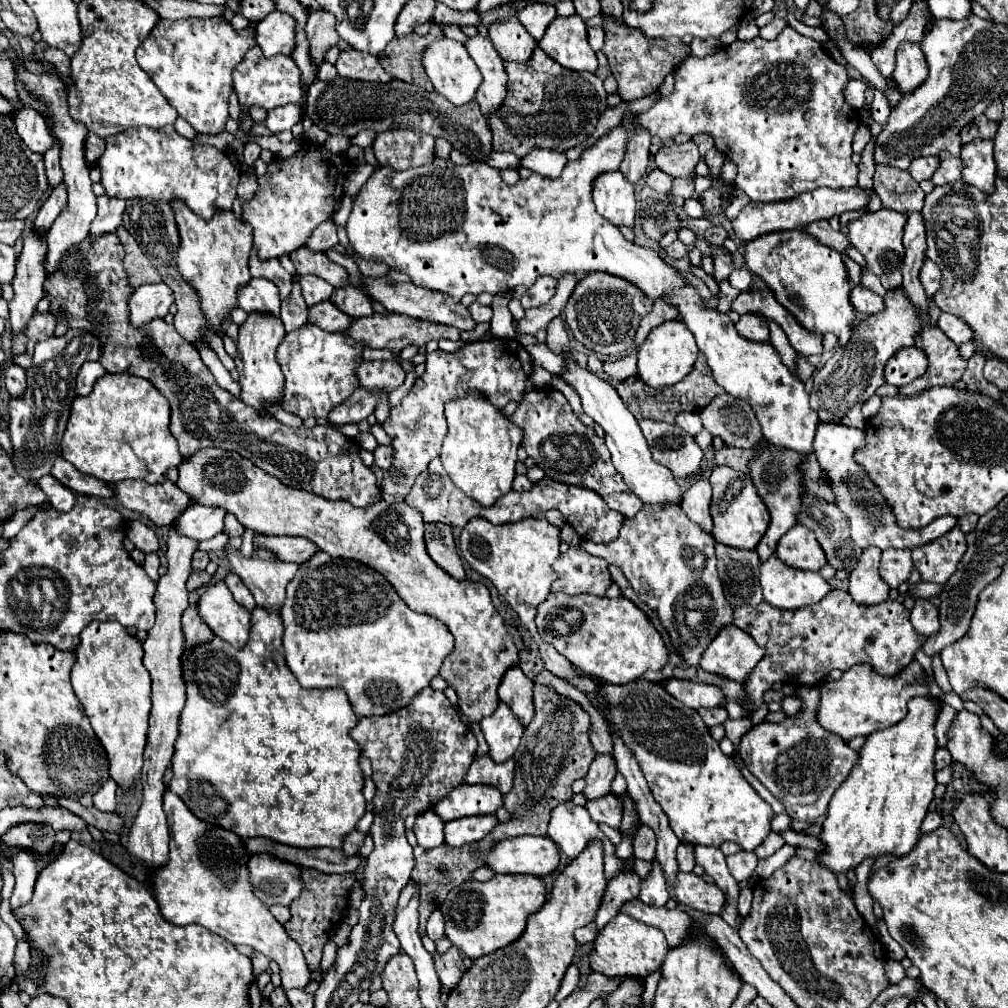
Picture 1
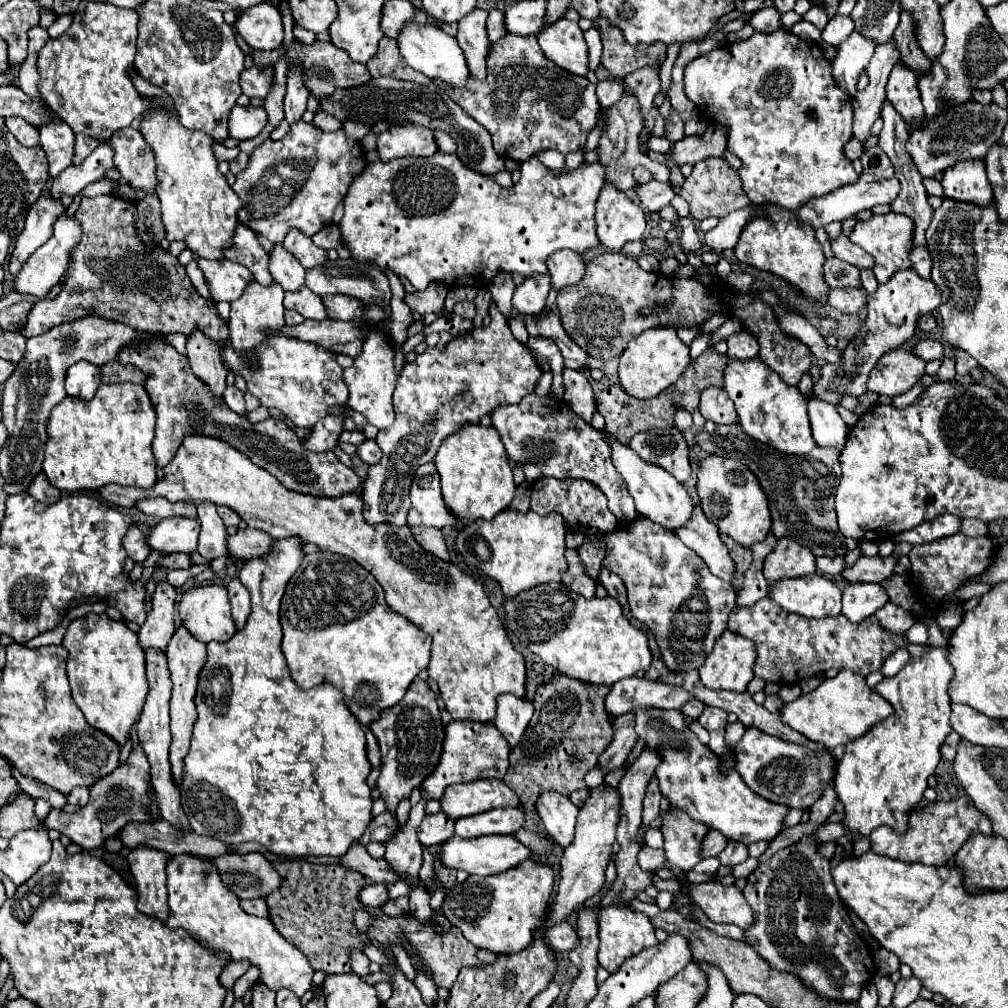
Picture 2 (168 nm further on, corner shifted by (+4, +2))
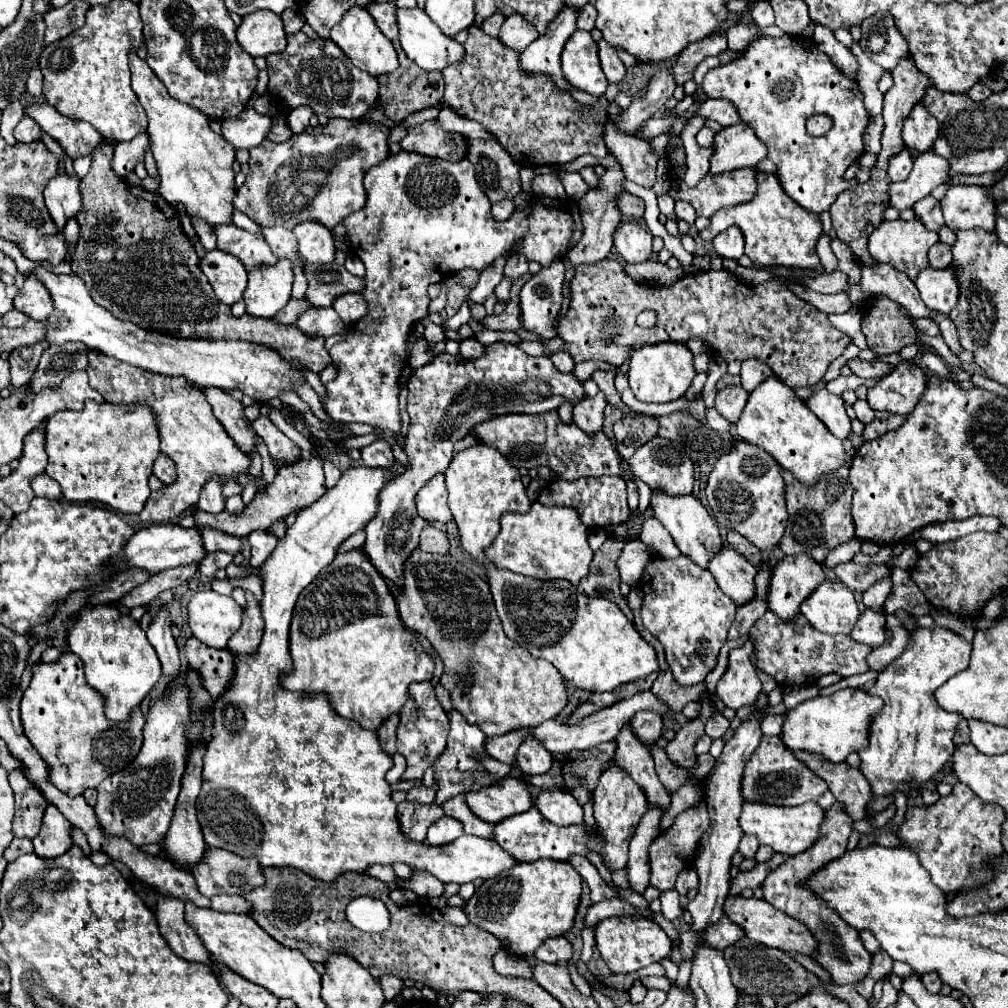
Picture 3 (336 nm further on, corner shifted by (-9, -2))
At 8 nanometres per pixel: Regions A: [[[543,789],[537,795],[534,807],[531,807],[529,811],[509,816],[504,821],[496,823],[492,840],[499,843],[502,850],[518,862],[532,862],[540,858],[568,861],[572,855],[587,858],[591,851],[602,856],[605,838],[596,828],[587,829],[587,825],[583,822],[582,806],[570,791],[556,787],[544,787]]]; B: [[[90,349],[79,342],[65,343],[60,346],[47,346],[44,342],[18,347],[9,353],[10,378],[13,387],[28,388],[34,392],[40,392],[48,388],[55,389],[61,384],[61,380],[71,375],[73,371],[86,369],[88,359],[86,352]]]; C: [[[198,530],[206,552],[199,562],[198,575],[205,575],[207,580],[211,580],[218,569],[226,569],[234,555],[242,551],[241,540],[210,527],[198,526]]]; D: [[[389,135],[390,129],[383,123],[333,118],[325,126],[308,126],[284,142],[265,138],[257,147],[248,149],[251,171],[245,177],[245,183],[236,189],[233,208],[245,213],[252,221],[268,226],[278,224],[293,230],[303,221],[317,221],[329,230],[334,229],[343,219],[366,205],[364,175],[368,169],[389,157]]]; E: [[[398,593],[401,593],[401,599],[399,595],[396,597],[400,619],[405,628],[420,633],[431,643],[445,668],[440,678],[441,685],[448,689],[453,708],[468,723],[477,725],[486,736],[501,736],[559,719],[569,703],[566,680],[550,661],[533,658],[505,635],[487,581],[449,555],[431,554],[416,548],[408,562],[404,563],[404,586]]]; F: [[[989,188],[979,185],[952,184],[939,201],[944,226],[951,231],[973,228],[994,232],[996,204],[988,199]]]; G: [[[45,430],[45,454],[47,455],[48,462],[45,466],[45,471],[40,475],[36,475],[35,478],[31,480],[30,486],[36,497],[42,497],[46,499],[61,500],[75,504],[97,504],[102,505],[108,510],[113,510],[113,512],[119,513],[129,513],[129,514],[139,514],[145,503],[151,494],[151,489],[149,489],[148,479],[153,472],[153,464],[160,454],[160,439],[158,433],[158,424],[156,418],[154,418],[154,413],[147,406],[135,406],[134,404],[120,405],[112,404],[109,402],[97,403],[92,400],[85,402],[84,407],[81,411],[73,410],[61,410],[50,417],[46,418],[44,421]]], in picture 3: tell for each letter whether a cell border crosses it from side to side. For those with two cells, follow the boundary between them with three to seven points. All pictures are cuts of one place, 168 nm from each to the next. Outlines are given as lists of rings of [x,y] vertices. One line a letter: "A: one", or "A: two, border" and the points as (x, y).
A: two, border (534, 807), (549, 821), (557, 825), (582, 822)
B: two, border (47, 346), (37, 367), (27, 387)
C: two, border (206, 554), (214, 550), (222, 550), (233, 555)
D: one
E: one
F: one
G: two, border (44, 471), (60, 488), (62, 498)

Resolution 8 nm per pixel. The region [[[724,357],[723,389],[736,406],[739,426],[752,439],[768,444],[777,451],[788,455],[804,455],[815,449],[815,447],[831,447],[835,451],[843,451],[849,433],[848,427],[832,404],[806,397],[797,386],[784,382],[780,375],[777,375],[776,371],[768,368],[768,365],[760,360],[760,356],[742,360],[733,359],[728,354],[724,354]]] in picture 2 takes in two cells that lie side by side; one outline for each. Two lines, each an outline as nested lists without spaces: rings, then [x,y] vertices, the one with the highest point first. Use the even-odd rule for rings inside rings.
[[[724,354],[724,357],[723,389],[736,406],[739,426],[741,426],[745,433],[750,435],[752,439],[768,444],[777,451],[788,455],[804,455],[817,447],[812,436],[808,416],[809,397],[803,395],[797,386],[784,382],[780,375],[777,375],[776,371],[768,368],[768,365],[760,360],[760,356],[742,360],[733,359],[728,354]]]
[[[809,398],[808,416],[816,446],[842,452],[849,432],[836,408],[825,401]]]

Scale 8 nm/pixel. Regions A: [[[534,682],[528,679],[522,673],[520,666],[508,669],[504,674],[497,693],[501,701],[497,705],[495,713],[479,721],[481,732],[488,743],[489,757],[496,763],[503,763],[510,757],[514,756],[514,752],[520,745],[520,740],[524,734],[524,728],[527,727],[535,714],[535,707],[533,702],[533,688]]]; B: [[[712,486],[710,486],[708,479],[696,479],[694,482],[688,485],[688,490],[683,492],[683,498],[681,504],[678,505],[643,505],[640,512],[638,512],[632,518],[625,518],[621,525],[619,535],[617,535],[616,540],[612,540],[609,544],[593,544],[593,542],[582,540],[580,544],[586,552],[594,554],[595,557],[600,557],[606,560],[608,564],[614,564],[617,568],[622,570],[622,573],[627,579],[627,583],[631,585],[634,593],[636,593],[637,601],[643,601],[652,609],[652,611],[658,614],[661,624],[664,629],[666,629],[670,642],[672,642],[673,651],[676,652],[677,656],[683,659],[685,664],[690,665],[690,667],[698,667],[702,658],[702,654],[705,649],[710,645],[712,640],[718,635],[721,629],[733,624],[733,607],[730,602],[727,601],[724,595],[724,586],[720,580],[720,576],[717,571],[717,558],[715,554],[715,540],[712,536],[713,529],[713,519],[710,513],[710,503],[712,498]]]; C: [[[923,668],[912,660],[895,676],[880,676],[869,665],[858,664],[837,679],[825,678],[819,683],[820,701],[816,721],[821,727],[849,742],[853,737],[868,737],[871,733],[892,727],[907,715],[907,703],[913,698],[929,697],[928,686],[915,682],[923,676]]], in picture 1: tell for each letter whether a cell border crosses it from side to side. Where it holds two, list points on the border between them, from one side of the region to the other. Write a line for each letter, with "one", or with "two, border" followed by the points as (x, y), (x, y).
A: two, border (501, 702), (509, 708), (523, 728)
B: two, border (681, 504), (683, 512), (710, 536)
C: one

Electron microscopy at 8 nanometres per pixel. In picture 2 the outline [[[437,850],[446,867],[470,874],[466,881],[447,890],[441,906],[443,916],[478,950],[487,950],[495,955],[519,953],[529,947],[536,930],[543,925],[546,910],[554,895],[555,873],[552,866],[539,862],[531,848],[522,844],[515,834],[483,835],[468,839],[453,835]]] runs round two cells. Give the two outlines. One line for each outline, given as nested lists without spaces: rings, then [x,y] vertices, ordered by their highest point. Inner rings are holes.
[[[515,834],[483,835],[468,839],[457,838],[457,835],[453,835],[437,850],[441,855],[442,863],[446,867],[483,877],[504,873],[504,871],[519,867],[522,862],[534,857],[531,848],[526,847],[526,844],[522,844]]]
[[[538,858],[528,859],[519,867],[487,877],[470,875],[463,883],[447,890],[441,910],[444,917],[461,932],[468,942],[478,950],[495,954],[519,953],[533,943],[536,930],[543,925],[545,913],[554,895],[555,873],[552,866],[539,862]]]

